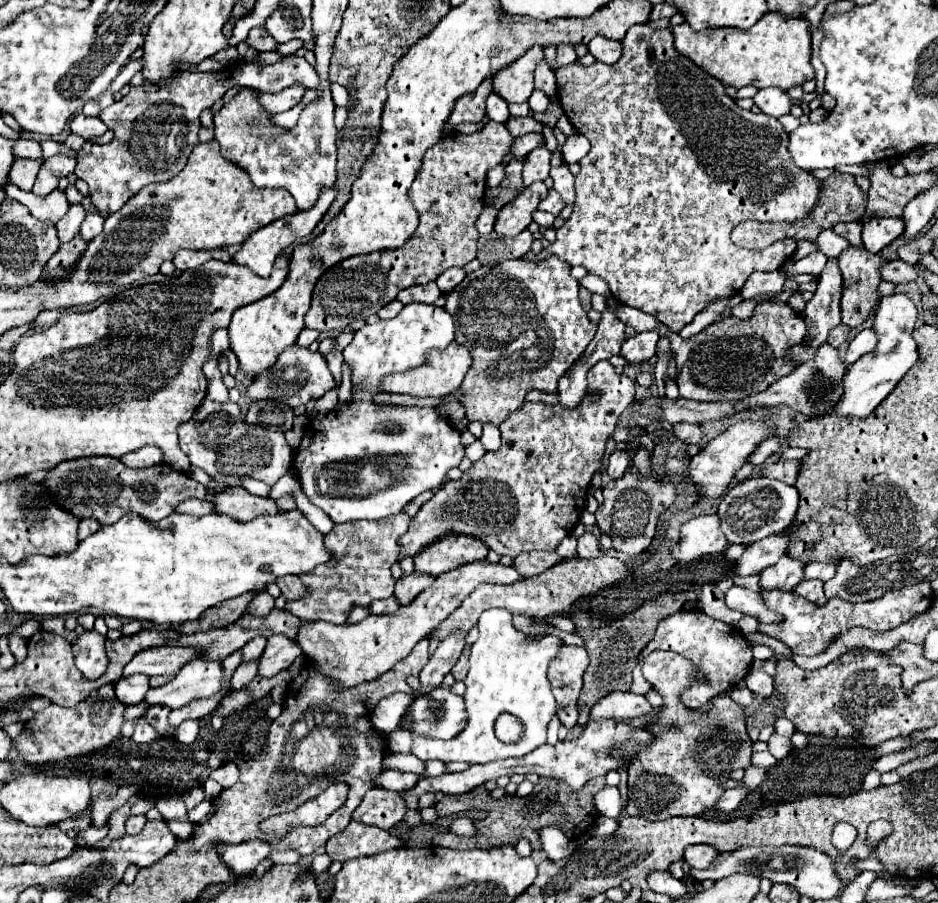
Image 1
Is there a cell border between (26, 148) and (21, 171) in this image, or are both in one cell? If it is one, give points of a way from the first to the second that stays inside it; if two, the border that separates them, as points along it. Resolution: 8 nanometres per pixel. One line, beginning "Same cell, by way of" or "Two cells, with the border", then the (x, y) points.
Two cells, with the border (14, 157), (22, 157), (25, 159), (35, 158), (36, 160), (42, 160)

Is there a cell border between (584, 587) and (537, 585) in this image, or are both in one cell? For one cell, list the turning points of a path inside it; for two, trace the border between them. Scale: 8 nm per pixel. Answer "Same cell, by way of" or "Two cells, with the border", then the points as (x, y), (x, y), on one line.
Same cell, by way of (579, 590), (563, 583)

